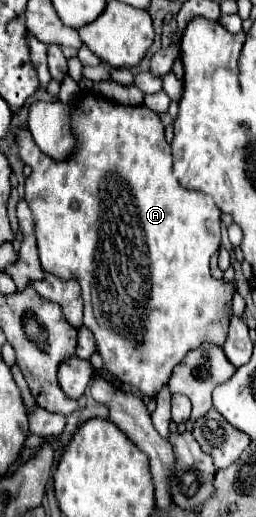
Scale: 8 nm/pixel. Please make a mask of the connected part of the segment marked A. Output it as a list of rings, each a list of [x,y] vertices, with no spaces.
[[[92,91],[83,92],[73,110],[71,126],[79,140],[79,150],[73,156],[69,156],[65,162],[55,162],[49,156],[45,156],[37,148],[37,144],[31,140],[31,134],[27,130],[21,130],[17,134],[19,154],[23,162],[29,164],[33,170],[33,174],[25,180],[25,200],[35,216],[35,236],[37,236],[41,266],[45,272],[61,280],[77,280],[81,284],[81,292],[85,300],[85,326],[93,332],[97,340],[99,354],[105,360],[105,370],[109,370],[119,382],[137,386],[143,396],[155,398],[159,390],[169,382],[173,368],[185,360],[189,350],[203,344],[223,346],[227,338],[227,328],[229,328],[229,318],[231,318],[231,298],[237,292],[237,286],[235,286],[235,280],[233,282],[217,280],[209,272],[209,260],[217,252],[219,242],[221,242],[221,220],[219,220],[221,210],[213,202],[211,194],[205,194],[199,190],[187,190],[175,180],[171,146],[165,140],[165,126],[161,124],[159,116],[147,106],[123,106]]]

